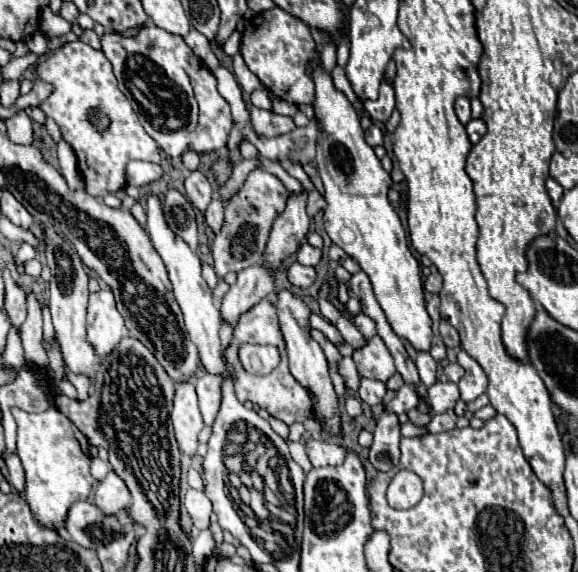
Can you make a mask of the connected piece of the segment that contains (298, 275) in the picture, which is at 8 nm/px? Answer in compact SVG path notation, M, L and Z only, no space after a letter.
M293 263L287 273L289 273L289 281L295 287L301 287L301 289L307 289L315 281L315 269L313 267L305 267L301 263Z

